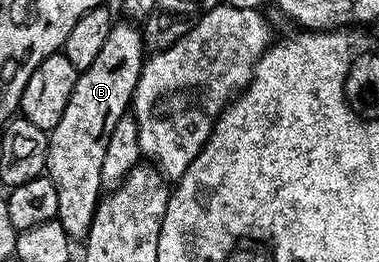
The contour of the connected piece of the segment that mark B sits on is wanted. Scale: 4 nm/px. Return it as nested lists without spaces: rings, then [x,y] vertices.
[[[114,22],[111,33],[107,33],[103,53],[95,57],[95,61],[86,71],[78,74],[75,89],[71,89],[71,101],[67,101],[67,109],[63,109],[59,125],[55,125],[55,129],[48,132],[49,152],[45,170],[47,178],[55,185],[55,194],[59,197],[56,219],[63,225],[63,229],[67,229],[69,238],[73,241],[84,240],[91,229],[97,204],[103,198],[103,157],[107,154],[107,141],[111,141],[111,132],[114,131],[115,125],[119,125],[119,121],[130,110],[133,90],[141,76],[141,65],[147,58],[147,48],[140,30],[132,22],[124,22]]]

